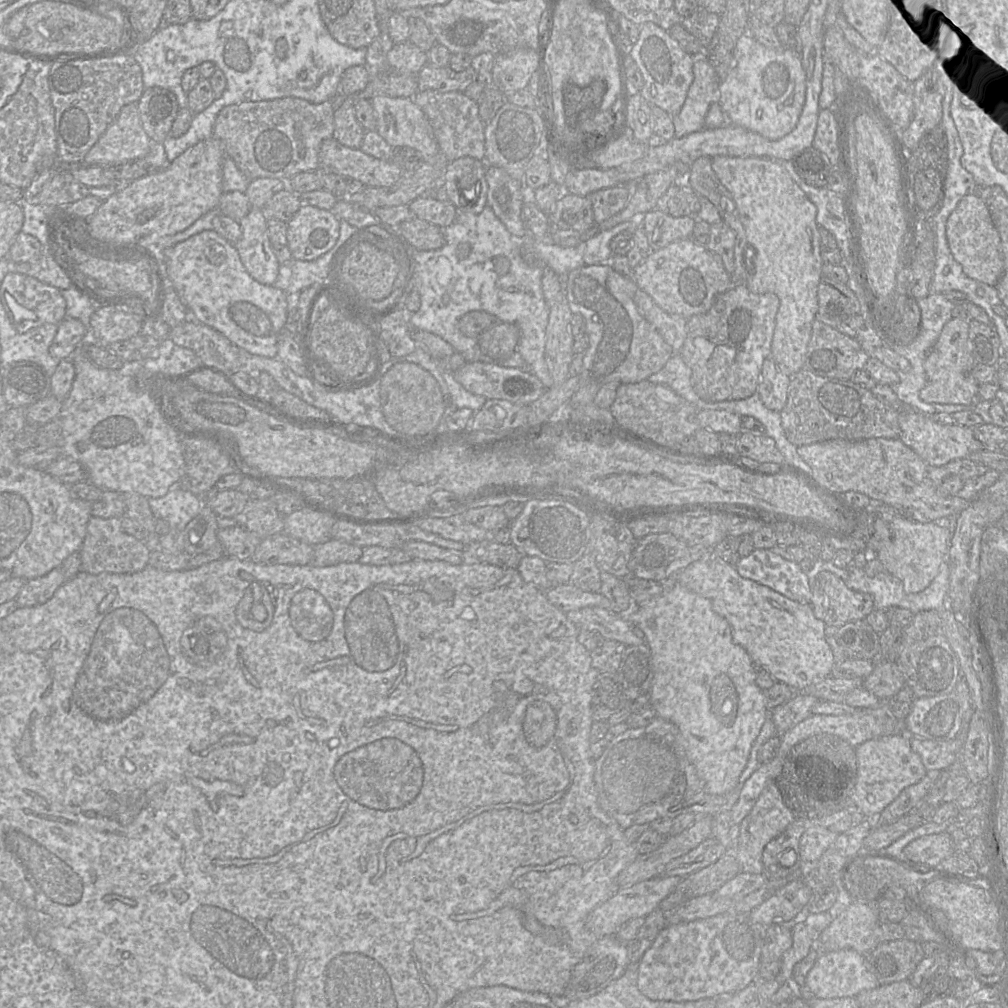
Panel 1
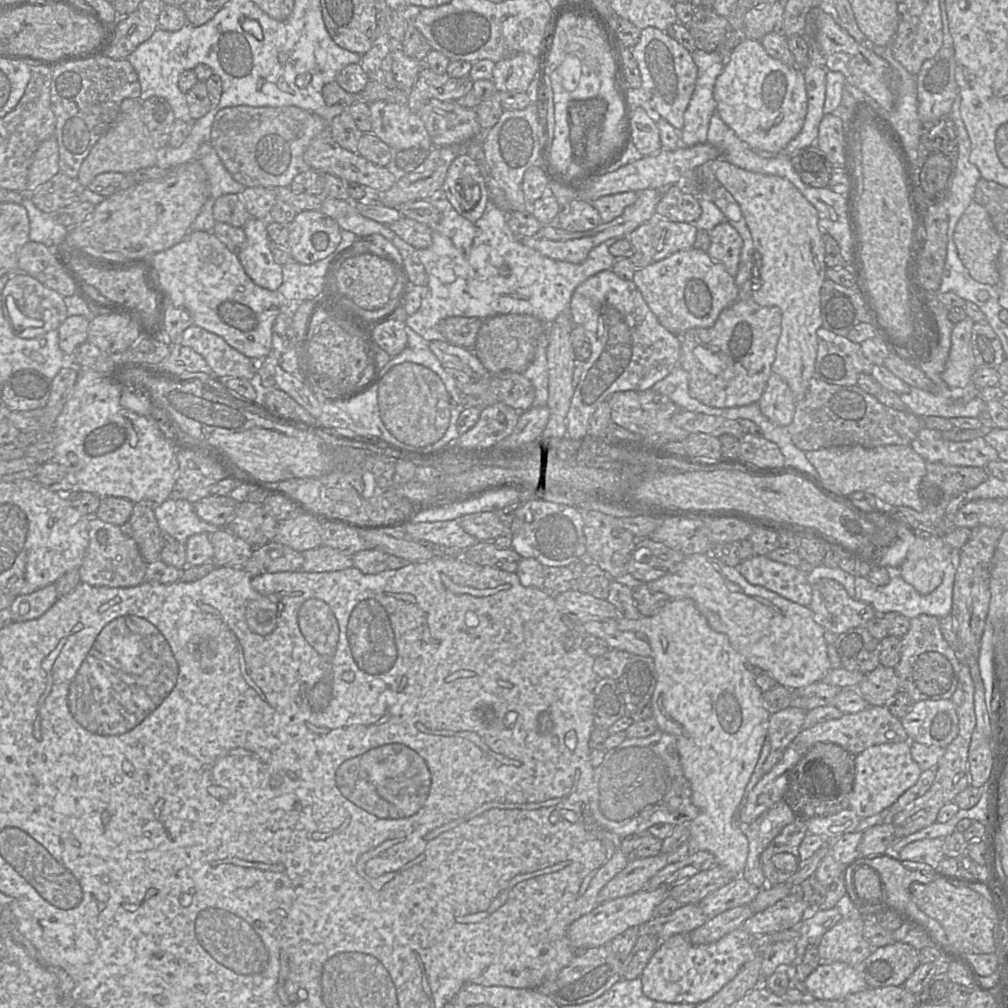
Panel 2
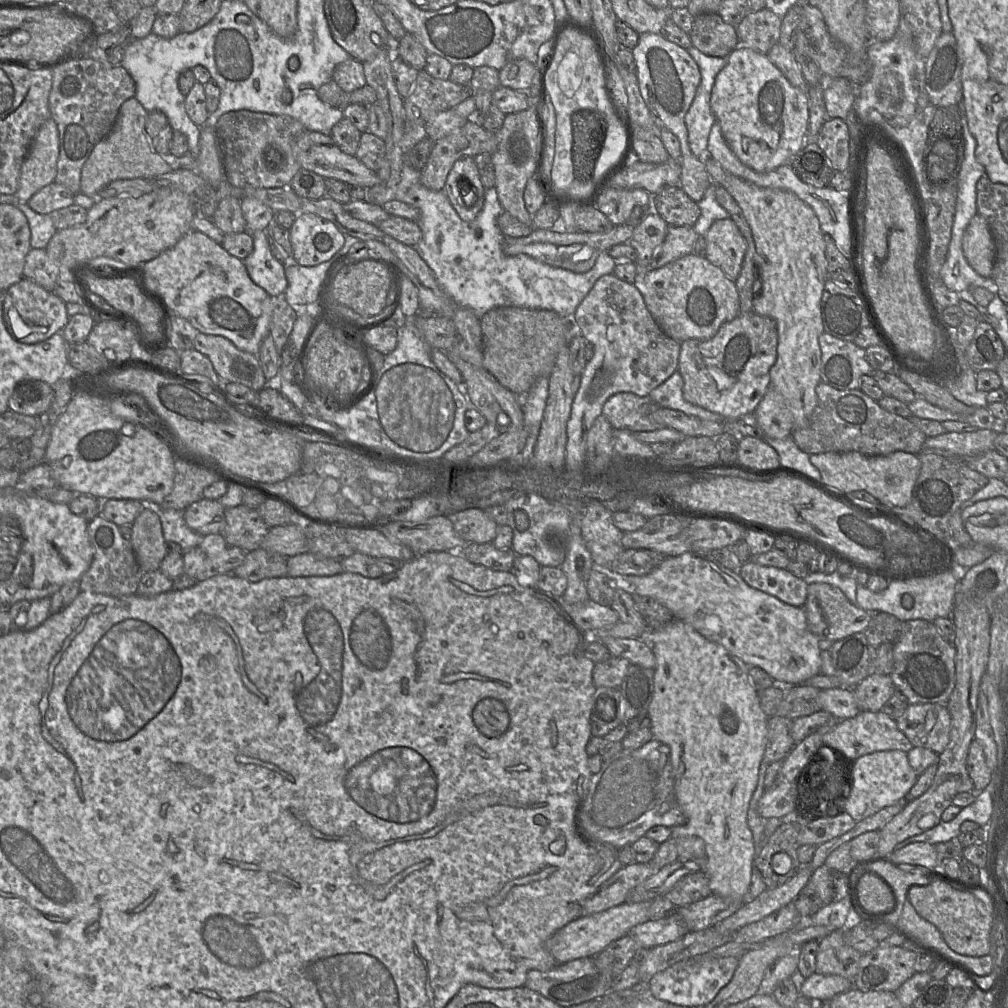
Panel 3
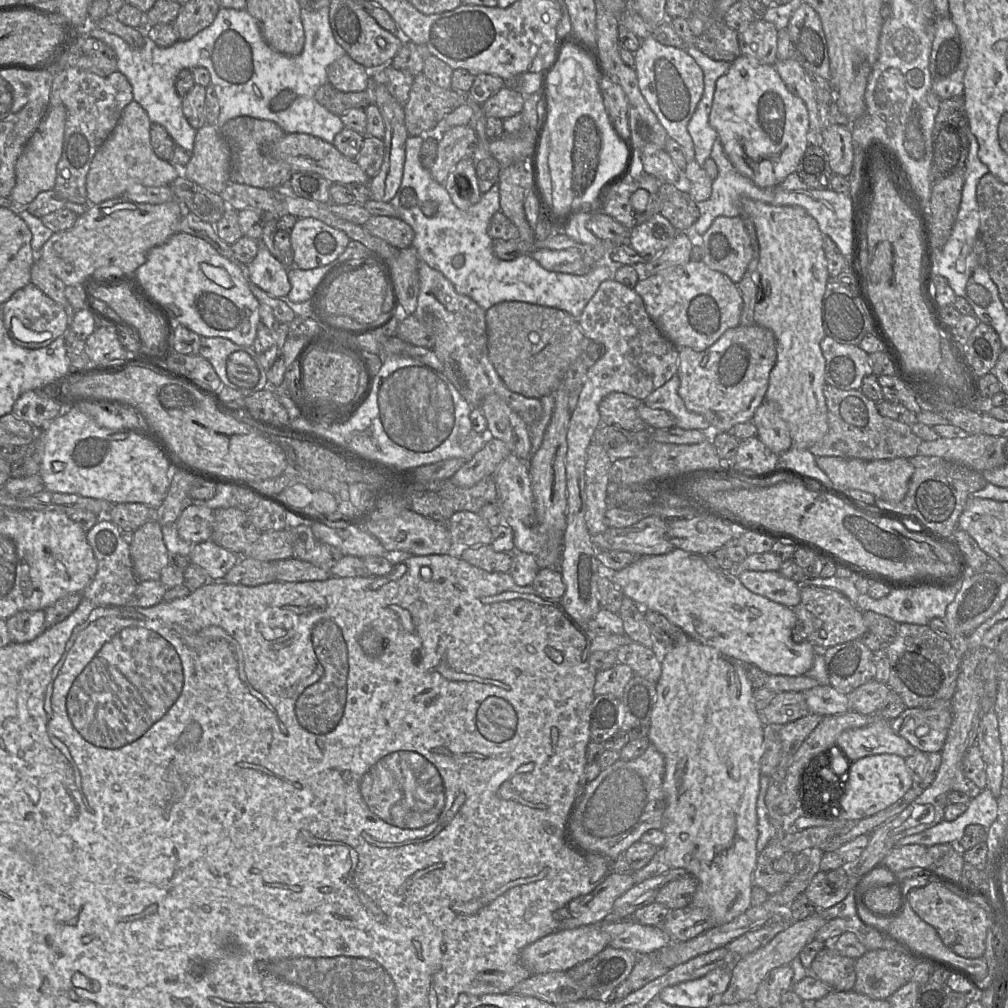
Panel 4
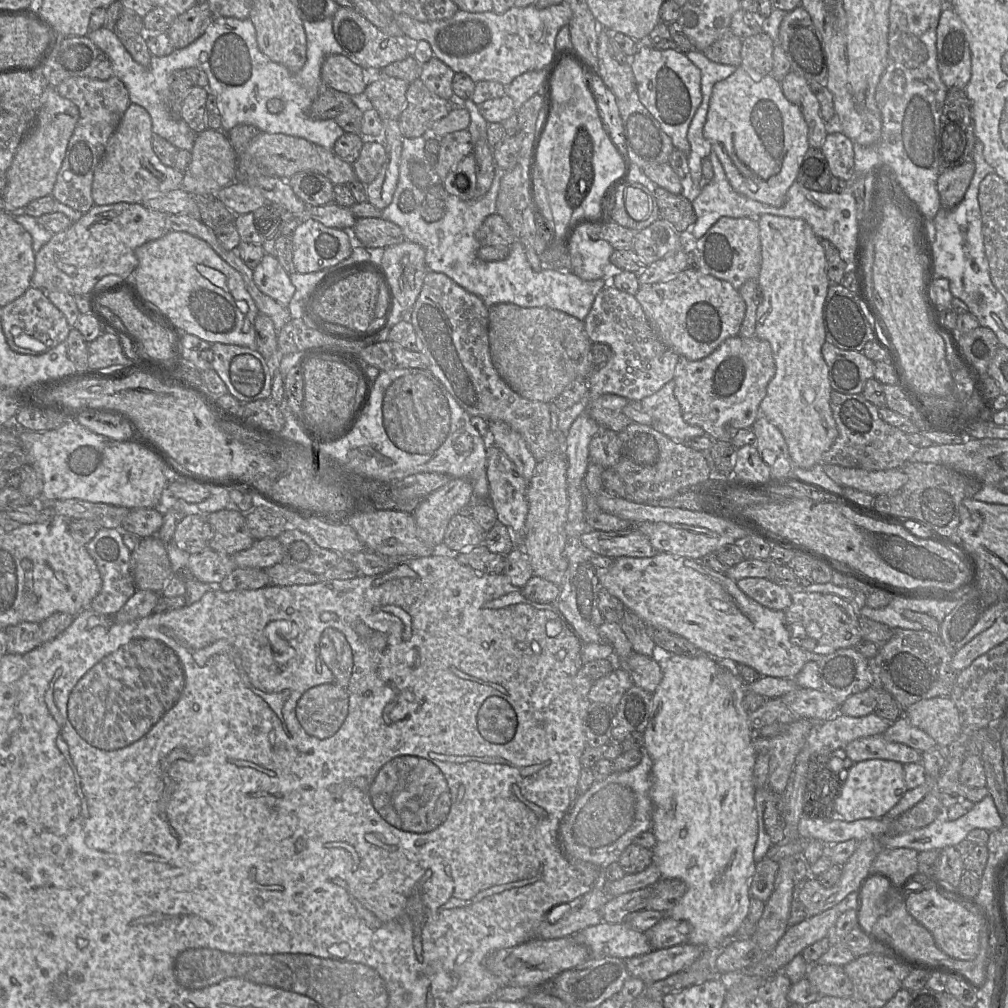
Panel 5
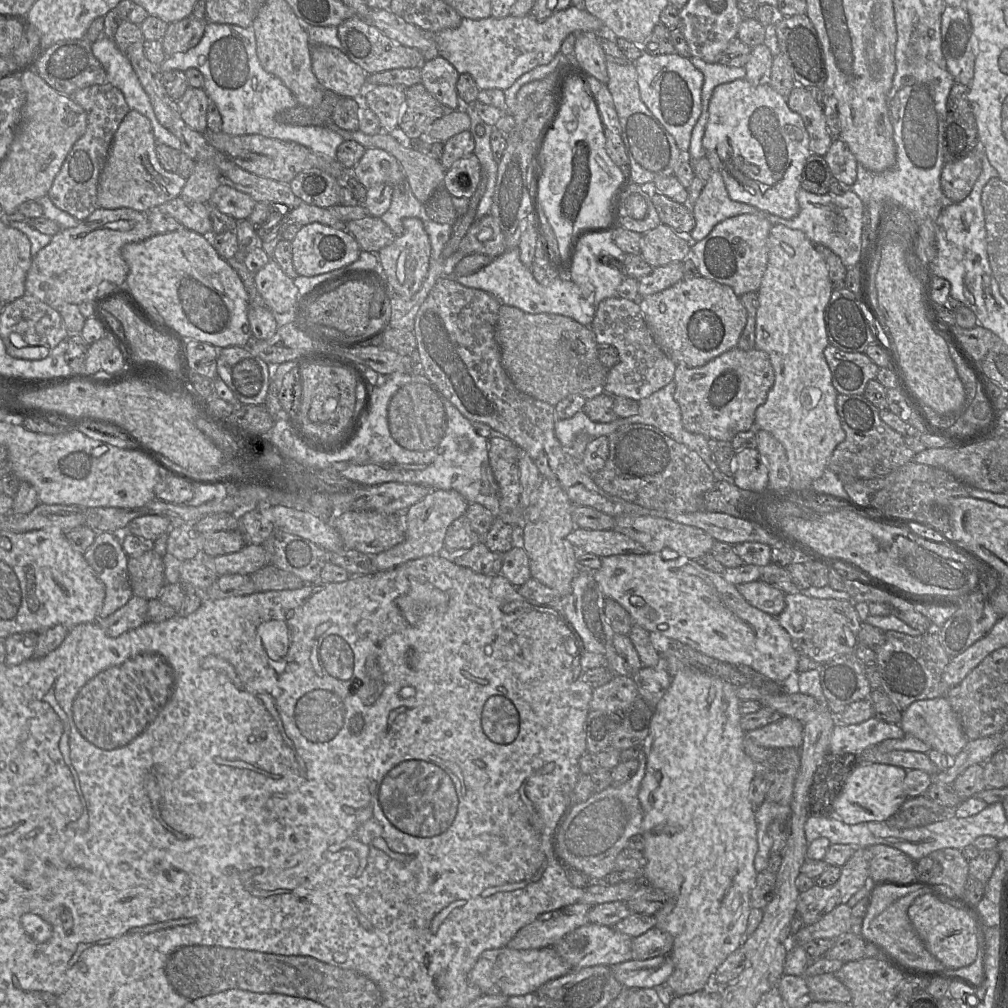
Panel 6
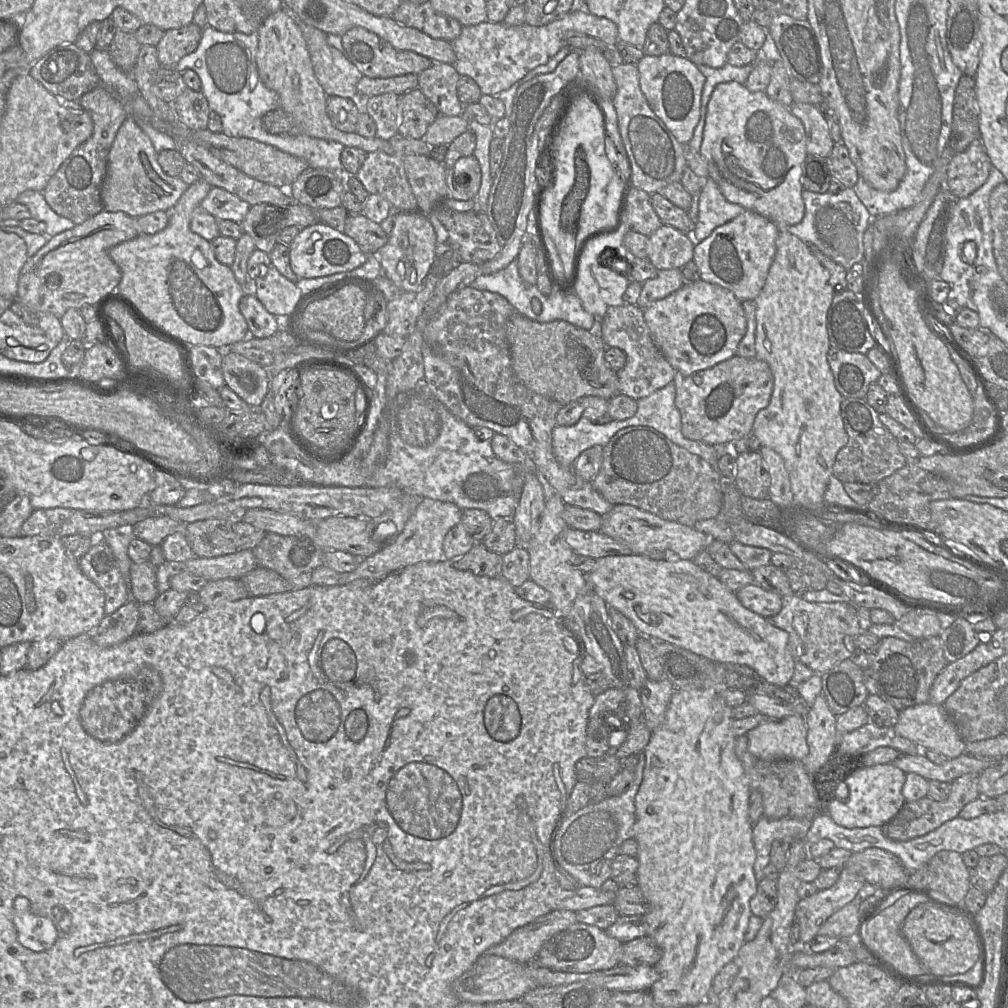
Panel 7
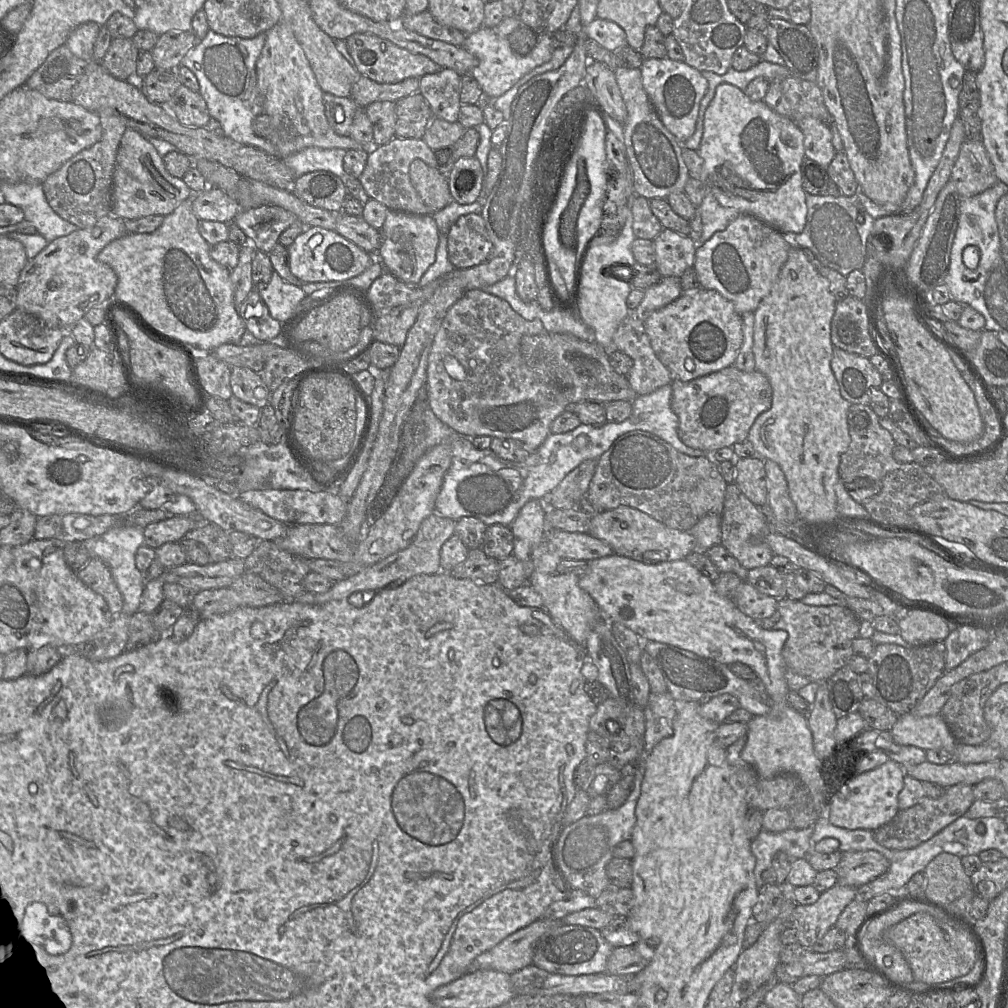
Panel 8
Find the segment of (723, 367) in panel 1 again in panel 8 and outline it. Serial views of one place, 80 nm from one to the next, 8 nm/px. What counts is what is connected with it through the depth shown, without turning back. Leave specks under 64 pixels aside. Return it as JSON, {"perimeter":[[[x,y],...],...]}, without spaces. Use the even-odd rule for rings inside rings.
{"perimeter":[[[734,365],[689,382],[673,377],[671,386],[671,409],[679,418],[680,440],[706,453],[748,441],[754,421],[772,405],[772,387],[767,377],[757,370],[740,371]]]}

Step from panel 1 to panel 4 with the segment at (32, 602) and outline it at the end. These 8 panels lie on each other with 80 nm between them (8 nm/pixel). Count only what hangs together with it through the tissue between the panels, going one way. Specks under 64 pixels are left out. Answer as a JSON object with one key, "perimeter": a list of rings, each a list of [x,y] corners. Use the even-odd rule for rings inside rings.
{"perimeter":[[[45,610],[22,611],[5,620],[13,643],[27,643],[45,630]]]}

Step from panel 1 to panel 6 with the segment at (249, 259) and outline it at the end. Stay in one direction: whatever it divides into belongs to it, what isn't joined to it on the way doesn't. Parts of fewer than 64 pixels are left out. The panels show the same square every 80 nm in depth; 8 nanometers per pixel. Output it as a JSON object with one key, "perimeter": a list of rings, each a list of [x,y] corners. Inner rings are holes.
{"perimeter":[[[273,258],[254,274],[254,282],[266,307],[274,314],[292,312],[298,300],[298,288]]]}

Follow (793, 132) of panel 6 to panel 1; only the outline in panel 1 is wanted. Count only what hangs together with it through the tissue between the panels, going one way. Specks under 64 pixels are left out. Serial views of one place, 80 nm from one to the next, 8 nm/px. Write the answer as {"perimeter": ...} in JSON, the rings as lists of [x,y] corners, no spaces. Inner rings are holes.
{"perimeter":[[[745,32],[736,43],[732,68],[719,90],[719,104],[732,124],[778,140],[795,128],[805,102],[806,79],[800,54],[784,47],[771,50]]]}

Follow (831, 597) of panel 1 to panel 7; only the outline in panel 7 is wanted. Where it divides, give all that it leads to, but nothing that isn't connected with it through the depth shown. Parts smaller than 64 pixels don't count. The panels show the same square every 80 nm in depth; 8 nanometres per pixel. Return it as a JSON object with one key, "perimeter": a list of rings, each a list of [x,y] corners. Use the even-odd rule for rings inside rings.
{"perimeter":[[[783,596],[781,611],[770,621],[788,633],[788,649],[794,661],[803,663],[819,675],[850,658],[855,651],[855,638],[860,634],[857,606],[852,602],[807,602],[801,596]],[[799,614],[808,616],[806,633],[802,637],[792,625],[793,618]]]}

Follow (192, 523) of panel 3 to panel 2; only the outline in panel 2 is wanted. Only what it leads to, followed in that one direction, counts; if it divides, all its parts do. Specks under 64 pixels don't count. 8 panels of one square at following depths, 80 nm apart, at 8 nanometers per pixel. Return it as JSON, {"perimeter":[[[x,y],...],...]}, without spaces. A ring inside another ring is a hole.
{"perimeter":[[[209,495],[194,503],[199,518],[214,527],[225,527],[241,503],[236,502],[229,495]]]}

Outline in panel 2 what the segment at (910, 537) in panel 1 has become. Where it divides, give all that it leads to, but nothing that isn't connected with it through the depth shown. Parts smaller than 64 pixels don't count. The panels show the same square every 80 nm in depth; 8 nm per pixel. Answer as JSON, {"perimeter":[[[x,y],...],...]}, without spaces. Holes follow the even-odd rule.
{"perimeter":[[[959,527],[951,528],[944,536],[915,533],[914,541],[908,550],[907,556],[898,568],[899,575],[919,594],[931,593],[940,585],[944,570],[950,563],[957,569],[960,549],[968,541],[970,535],[971,530]]]}

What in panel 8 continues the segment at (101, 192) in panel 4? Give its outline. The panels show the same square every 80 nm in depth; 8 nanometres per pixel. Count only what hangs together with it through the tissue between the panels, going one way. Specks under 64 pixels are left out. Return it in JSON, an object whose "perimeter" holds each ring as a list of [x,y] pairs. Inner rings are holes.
{"perimeter":[[[127,127],[124,131],[116,156],[111,191],[111,213],[124,220],[135,220],[150,215],[167,216],[193,192],[181,179],[172,176],[165,168],[162,157],[149,140],[137,130]]]}

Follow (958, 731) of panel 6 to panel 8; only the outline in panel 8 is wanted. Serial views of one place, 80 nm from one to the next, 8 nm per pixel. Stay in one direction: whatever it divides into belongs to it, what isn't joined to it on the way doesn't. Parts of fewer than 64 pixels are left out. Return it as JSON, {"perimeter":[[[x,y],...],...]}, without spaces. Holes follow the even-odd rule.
{"perimeter":[[[911,712],[899,715],[897,722],[893,726],[892,737],[896,744],[905,746],[916,746],[924,751],[945,750],[953,755],[958,743],[941,715],[917,717]]]}

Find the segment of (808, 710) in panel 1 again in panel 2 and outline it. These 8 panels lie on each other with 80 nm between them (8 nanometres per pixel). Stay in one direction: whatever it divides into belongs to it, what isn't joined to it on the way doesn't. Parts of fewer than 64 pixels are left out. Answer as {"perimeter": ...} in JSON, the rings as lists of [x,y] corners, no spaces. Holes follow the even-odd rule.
{"perimeter":[[[787,707],[770,714],[768,740],[772,750],[784,751],[795,737],[802,731],[807,711],[795,707]]]}

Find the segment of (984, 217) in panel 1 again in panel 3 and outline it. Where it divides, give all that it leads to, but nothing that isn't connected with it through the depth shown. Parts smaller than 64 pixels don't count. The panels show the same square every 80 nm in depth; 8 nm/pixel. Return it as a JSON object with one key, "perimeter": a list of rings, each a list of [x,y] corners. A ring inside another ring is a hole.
{"perimeter":[[[976,213],[962,238],[962,249],[969,265],[982,277],[991,277],[996,248],[986,219]]]}

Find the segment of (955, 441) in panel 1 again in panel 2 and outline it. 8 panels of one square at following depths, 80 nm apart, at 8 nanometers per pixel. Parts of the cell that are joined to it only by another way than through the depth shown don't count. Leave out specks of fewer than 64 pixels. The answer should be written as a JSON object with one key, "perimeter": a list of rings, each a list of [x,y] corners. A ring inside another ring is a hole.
{"perimeter":[[[922,427],[910,446],[926,462],[945,465],[984,468],[989,462],[1000,459],[998,452],[983,437],[954,442],[945,440],[942,432]]]}

